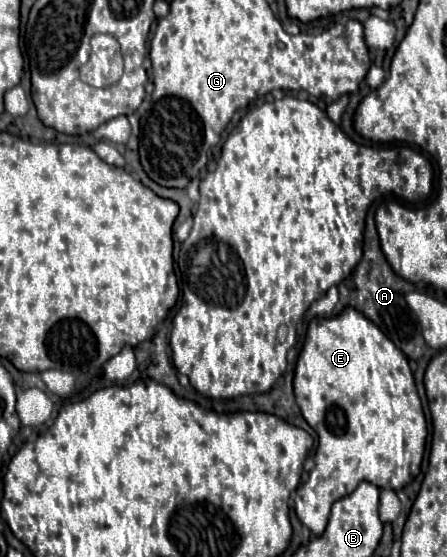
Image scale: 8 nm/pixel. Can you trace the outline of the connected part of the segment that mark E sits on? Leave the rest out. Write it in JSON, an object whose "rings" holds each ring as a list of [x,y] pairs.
{"rings":[[[347,307],[337,317],[319,317],[309,323],[293,383],[301,415],[319,437],[319,445],[313,457],[315,469],[311,471],[309,481],[295,491],[295,513],[315,537],[321,537],[329,521],[331,505],[351,495],[361,481],[369,479],[369,483],[379,489],[401,491],[421,473],[427,421],[405,355],[393,345],[391,339],[383,335],[379,327],[375,327],[371,321],[367,321],[367,317],[363,317],[363,313],[351,307]]]}

